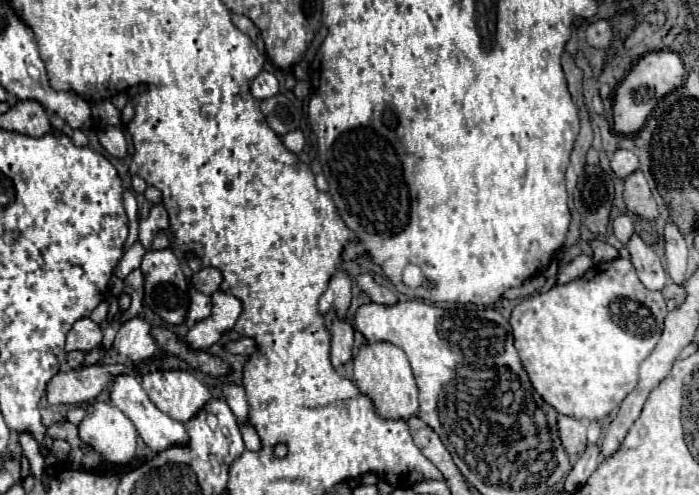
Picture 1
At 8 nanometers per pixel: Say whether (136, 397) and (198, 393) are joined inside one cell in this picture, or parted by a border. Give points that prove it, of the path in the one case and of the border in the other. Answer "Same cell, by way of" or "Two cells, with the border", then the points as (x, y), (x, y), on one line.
Two cells, with the border (141, 380), (141, 385), (144, 387), (148, 398), (160, 410), (163, 410), (168, 416), (178, 420), (178, 422), (185, 423)

